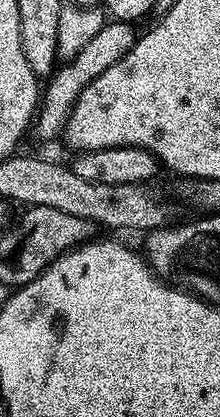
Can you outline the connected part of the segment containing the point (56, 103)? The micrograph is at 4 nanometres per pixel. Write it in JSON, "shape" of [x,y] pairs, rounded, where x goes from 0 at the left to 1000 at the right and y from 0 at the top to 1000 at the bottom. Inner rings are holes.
{"shape":[[[495,48],[327,146],[286,149],[255,173],[214,187],[191,213],[191,240],[155,283],[155,319],[164,309],[168,324],[200,338],[236,338],[286,321],[291,302],[305,300],[309,281],[327,271],[327,252],[355,237],[355,228],[373,228],[382,211],[427,199],[427,189],[445,189],[445,180],[464,180],[482,161],[518,161],[536,141],[555,141],[591,125],[627,86],[618,67],[614,58],[577,50]]]}

